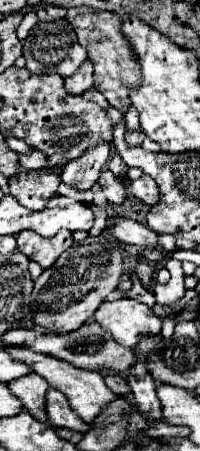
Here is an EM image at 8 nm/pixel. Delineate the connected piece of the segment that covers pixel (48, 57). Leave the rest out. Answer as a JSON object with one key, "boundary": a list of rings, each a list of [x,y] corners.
{"boundary":[[[46,16],[44,20],[38,20],[38,24],[30,30],[28,38],[24,40],[24,58],[26,68],[34,74],[58,74],[66,78],[72,76],[88,56],[86,50],[78,44],[76,32],[66,18]]]}

